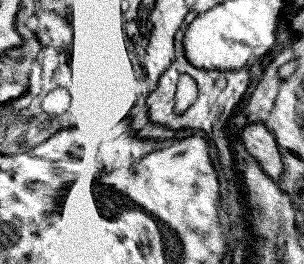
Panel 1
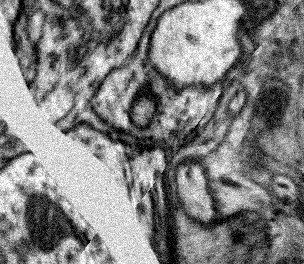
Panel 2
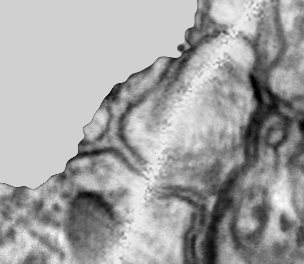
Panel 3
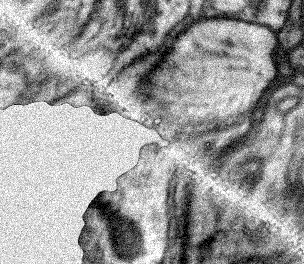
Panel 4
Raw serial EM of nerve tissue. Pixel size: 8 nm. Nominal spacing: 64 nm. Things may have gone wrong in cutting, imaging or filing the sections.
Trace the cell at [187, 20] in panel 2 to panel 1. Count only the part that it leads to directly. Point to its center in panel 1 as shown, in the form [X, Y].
[230, 38]

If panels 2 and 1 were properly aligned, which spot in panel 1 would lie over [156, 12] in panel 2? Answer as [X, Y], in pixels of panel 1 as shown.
[184, 19]

